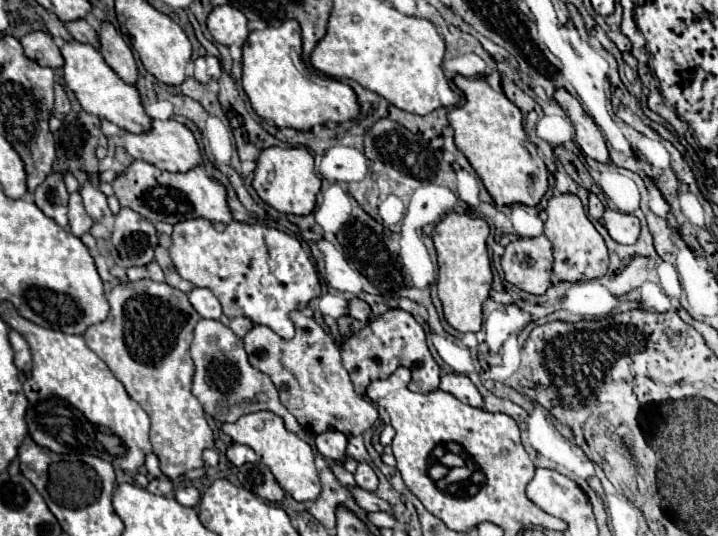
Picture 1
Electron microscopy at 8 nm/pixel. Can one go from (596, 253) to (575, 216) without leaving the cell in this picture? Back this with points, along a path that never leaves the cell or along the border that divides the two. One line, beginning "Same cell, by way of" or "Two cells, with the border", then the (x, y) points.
Same cell, by way of (589, 235)

